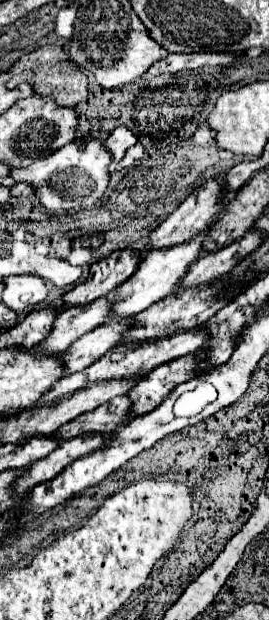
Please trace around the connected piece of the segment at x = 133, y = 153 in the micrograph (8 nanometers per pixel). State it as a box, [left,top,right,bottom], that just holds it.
[118,142,144,170]

